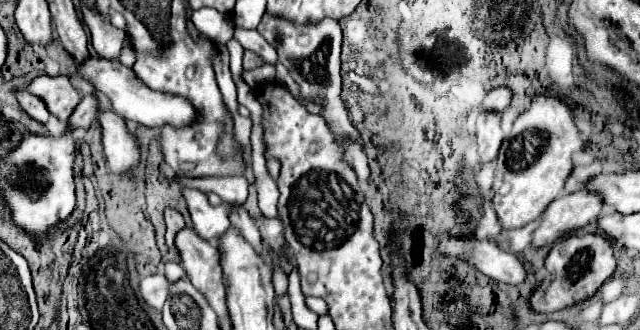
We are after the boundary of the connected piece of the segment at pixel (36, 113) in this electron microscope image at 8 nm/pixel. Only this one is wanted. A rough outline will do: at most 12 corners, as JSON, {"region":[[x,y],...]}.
{"region":[[27,90],[17,92],[21,108],[33,120],[47,124],[49,110]]}

